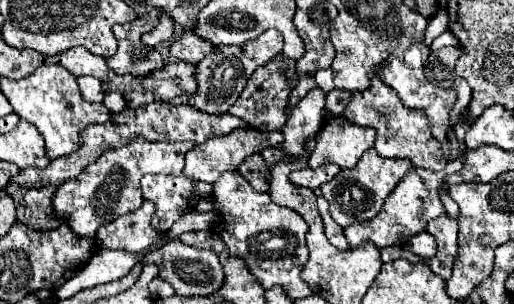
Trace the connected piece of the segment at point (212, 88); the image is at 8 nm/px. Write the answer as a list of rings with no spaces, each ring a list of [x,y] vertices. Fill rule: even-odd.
[[[266,30],[264,34],[260,34],[258,38],[254,38],[252,42],[246,42],[244,46],[214,46],[212,52],[196,64],[196,94],[180,94],[174,100],[170,100],[170,104],[188,104],[196,110],[208,112],[208,114],[216,114],[222,116],[230,110],[230,106],[234,106],[236,98],[242,94],[248,78],[252,76],[252,72],[266,64],[268,60],[272,60],[276,54],[282,52],[284,40],[282,34],[278,30]]]

